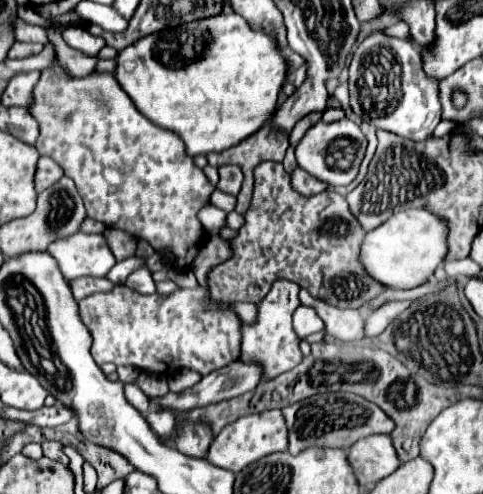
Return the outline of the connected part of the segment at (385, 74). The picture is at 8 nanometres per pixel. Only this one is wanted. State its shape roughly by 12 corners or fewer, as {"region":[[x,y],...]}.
{"region":[[373,32],[349,64],[351,110],[425,140],[439,80],[413,42]]}

